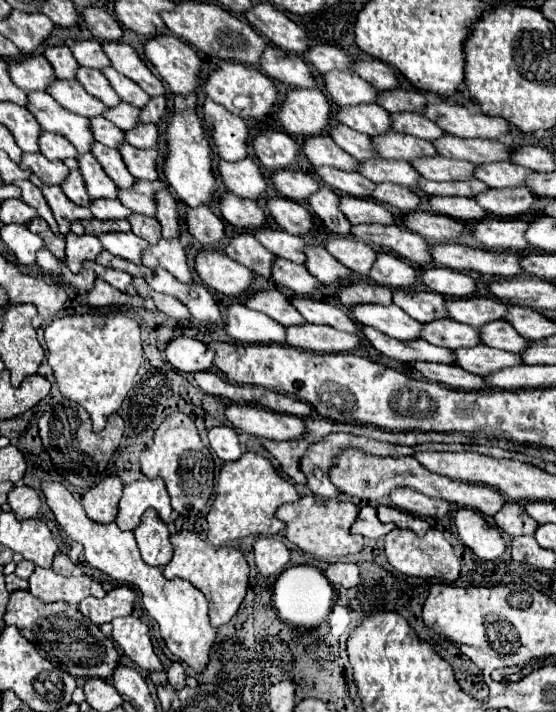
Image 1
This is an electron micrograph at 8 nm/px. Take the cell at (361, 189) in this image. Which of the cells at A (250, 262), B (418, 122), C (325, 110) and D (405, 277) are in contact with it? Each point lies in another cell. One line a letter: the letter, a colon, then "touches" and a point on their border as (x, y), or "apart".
A: apart
B: apart
C: apart
D: apart

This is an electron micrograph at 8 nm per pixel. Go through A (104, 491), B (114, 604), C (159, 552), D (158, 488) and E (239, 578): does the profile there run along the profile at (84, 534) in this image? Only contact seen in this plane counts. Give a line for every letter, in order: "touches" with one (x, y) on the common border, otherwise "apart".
A: touches (90, 516)
B: touches (126, 584)
C: touches (141, 554)
D: touches (121, 528)
E: touches (197, 589)

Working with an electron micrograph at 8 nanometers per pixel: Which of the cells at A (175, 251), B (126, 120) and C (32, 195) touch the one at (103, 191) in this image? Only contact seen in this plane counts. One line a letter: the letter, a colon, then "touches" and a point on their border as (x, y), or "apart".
A: apart
B: apart
C: apart

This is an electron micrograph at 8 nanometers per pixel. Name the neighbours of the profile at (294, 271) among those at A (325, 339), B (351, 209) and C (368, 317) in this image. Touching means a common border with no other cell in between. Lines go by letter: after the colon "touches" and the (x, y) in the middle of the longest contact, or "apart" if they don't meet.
A: apart
B: apart
C: apart

